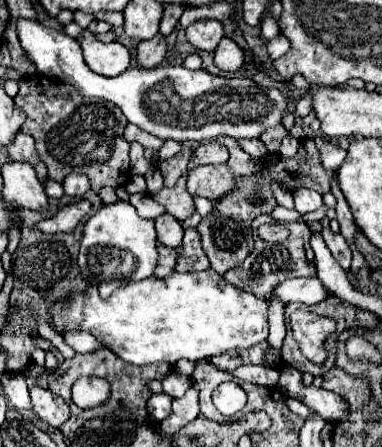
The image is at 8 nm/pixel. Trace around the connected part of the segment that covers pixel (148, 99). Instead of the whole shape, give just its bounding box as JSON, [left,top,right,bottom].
[16,20,290,142]

